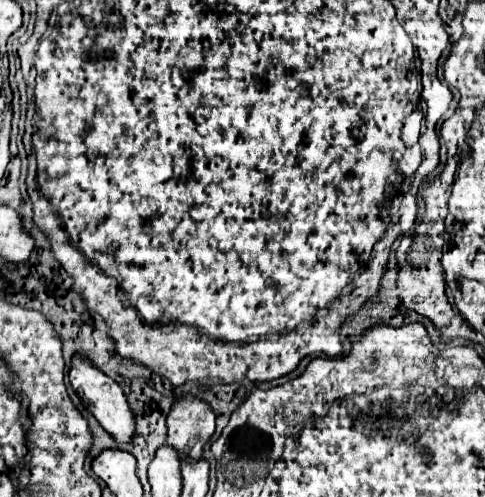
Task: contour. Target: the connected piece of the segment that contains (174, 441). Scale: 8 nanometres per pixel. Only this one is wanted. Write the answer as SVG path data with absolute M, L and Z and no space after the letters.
M192 395L176 401L168 415L168 445L176 449L180 461L202 457L202 447L214 433L214 419L210 407Z

